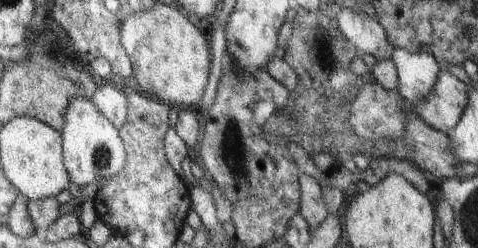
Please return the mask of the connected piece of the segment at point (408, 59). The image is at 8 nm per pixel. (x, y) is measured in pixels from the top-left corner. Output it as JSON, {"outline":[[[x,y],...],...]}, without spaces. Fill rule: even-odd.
{"outline":[[[395,48],[390,58],[397,67],[398,92],[410,102],[419,102],[433,92],[440,67],[434,56]]]}

